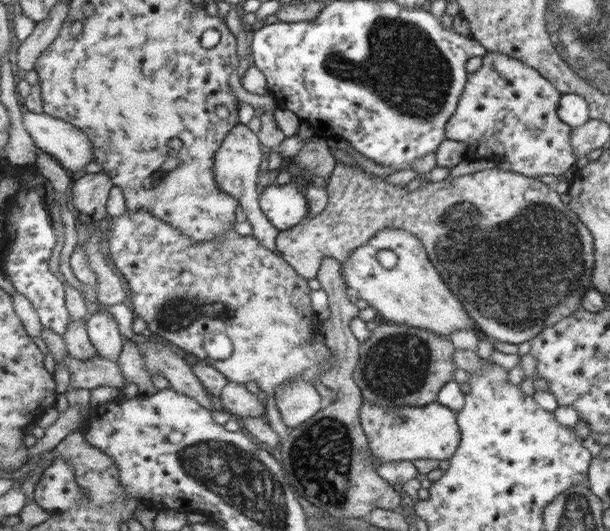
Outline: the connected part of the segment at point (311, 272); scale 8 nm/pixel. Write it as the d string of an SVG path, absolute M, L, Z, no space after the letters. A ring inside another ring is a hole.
M335 162L325 190L327 202L320 214L309 218L301 226L278 231L275 236L274 251L303 278L316 278L324 257L338 259L341 263L380 230L400 228L415 235L425 247L437 274L459 298L467 314L474 320L477 332L493 336L499 342L515 342L517 332L525 332L525 342L531 340L560 318L583 309L583 293L593 289L590 283L594 268L591 233L574 212L559 200L559 194L549 185L541 184L539 179L495 166L452 179L442 178L439 182L424 180L417 190L409 191L405 184L390 183L361 169ZM531 244L541 246L531 252Z

